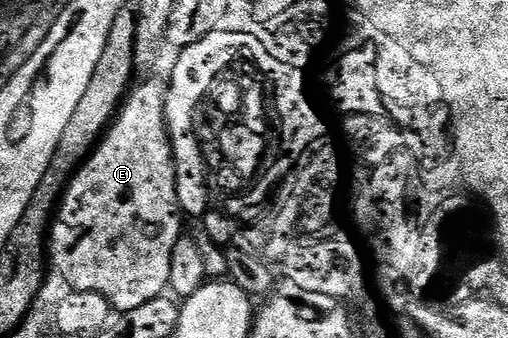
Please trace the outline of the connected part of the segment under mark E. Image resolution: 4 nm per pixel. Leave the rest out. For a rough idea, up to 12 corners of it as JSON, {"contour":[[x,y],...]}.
{"contour":[[165,88],[126,95],[47,248],[74,292],[166,295],[182,239]]}

